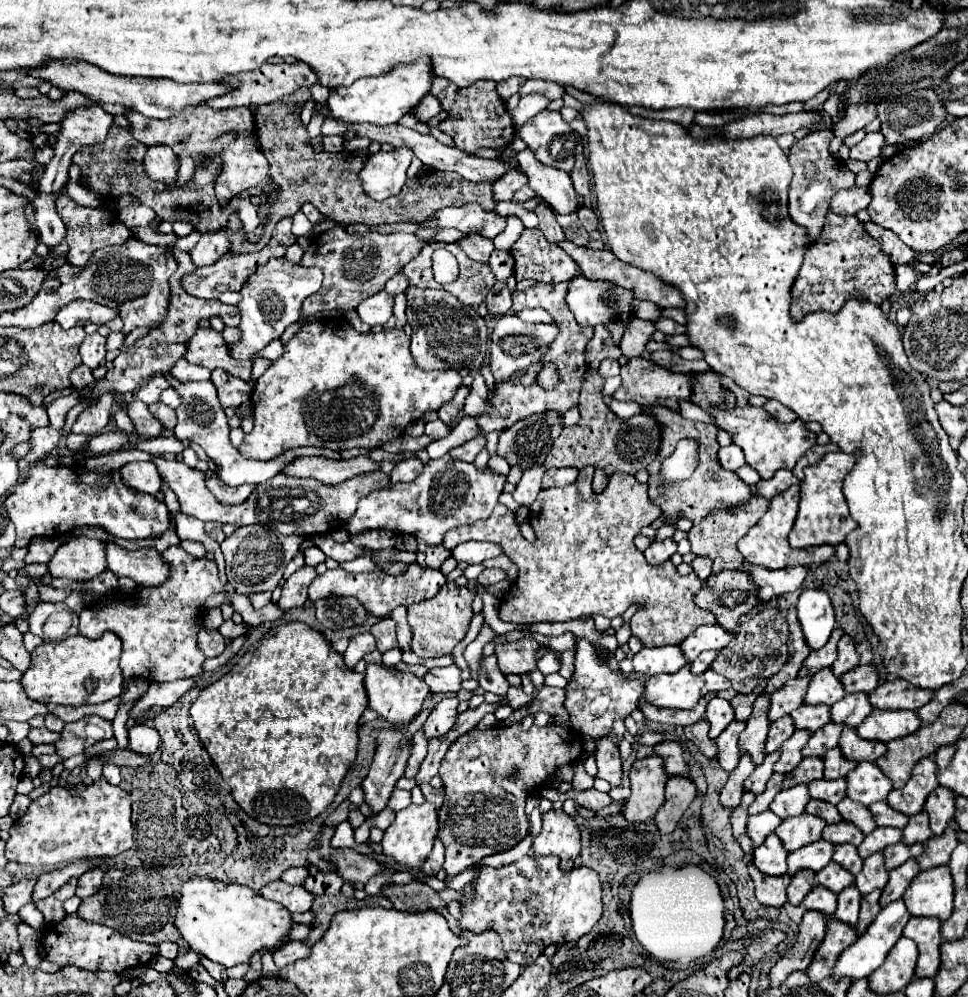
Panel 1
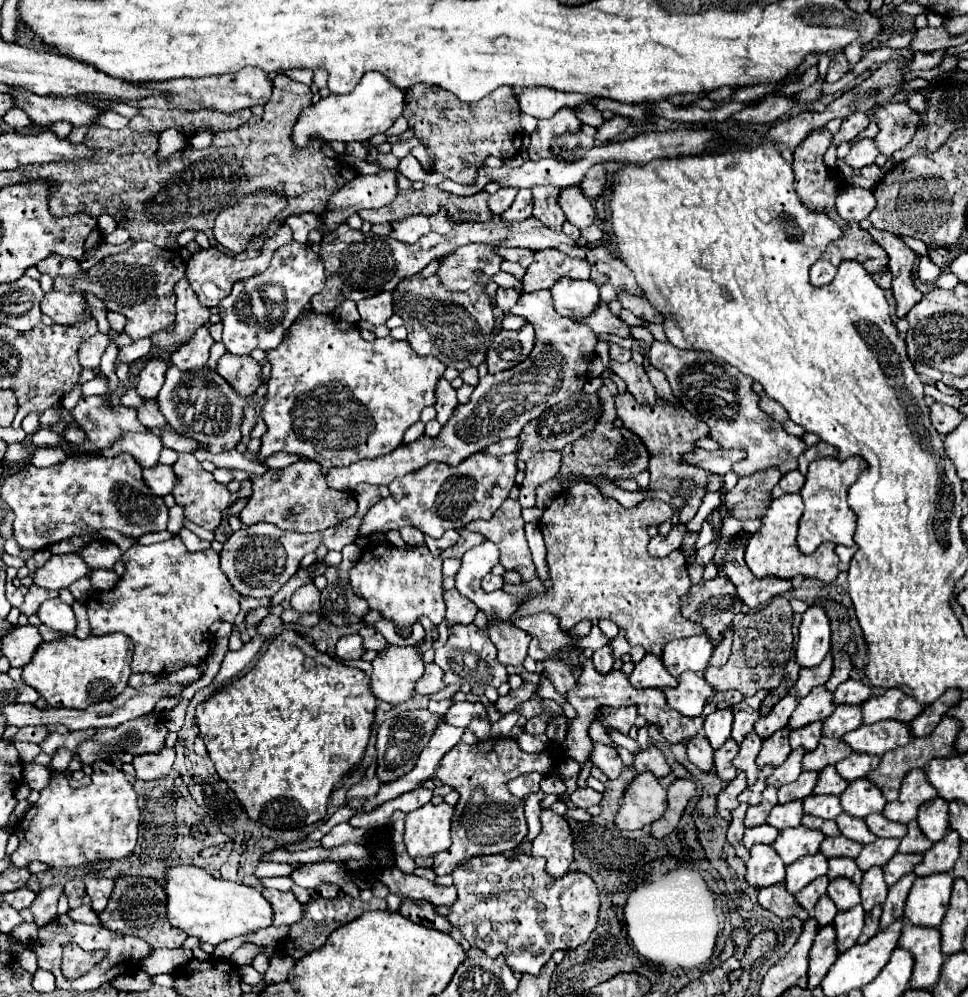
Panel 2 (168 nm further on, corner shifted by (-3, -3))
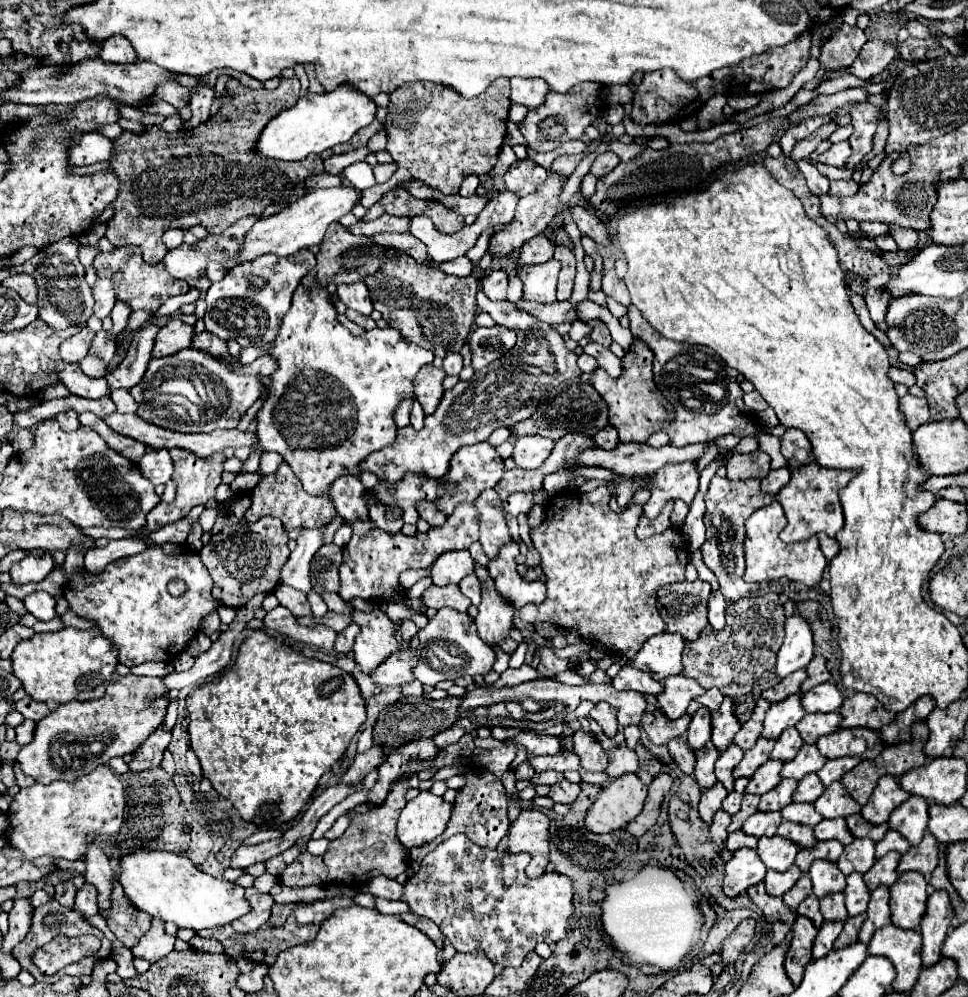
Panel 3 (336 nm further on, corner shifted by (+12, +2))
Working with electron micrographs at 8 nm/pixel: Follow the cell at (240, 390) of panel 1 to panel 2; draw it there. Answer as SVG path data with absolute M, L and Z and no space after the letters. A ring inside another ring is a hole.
M225 352L217 362L217 372L239 396L251 396L259 386L261 366L251 356L233 356Z

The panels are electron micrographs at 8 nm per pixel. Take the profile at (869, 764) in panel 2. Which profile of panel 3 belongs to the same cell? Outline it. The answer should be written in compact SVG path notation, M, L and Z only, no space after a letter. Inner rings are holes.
M848 757L848 759L832 759L832 761L826 761L826 765L818 771L818 777L820 777L820 781L824 783L824 787L828 787L830 783L840 781L842 775L844 775L846 771L854 769L858 763L860 763L860 759L852 759L852 757Z

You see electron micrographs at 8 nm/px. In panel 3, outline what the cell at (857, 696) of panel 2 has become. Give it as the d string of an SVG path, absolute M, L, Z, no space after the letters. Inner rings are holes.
M832 683L816 685L802 693L802 707L806 713L832 713L842 705L842 701L842 693Z

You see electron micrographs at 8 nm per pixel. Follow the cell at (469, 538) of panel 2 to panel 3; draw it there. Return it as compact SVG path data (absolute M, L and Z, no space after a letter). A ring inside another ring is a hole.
M460 503L452 515L448 515L442 527L430 527L426 533L416 533L412 537L398 533L388 533L380 529L374 521L356 521L352 527L352 539L344 547L344 559L340 565L340 591L338 595L344 601L362 597L374 603L406 603L412 611L420 611L422 599L410 599L404 589L398 585L398 577L406 569L426 569L442 553L468 549L478 541L478 511L474 503Z

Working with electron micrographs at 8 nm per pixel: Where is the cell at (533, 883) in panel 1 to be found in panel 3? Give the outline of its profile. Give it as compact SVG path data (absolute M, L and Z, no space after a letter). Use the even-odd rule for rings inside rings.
M454 835L422 859L420 871L406 881L400 899L406 901L410 911L418 917L432 919L440 927L444 937L456 947L456 951L468 953L472 949L482 949L492 959L492 963L500 967L520 965L524 957L534 951L536 943L544 941L552 945L564 939L568 917L574 911L572 881L566 875L552 871L536 879L528 879L524 873L526 865L528 853L500 853L496 849L478 847L464 835Z

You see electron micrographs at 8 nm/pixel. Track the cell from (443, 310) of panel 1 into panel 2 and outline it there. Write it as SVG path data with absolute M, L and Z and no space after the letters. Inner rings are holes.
M413 276L401 280L393 290L393 308L395 314L405 320L405 328L409 332L407 340L419 356L433 354L443 364L453 364L451 368L457 370L485 362L493 332L493 310L485 288L475 286L465 292L449 292L439 288L435 276Z

